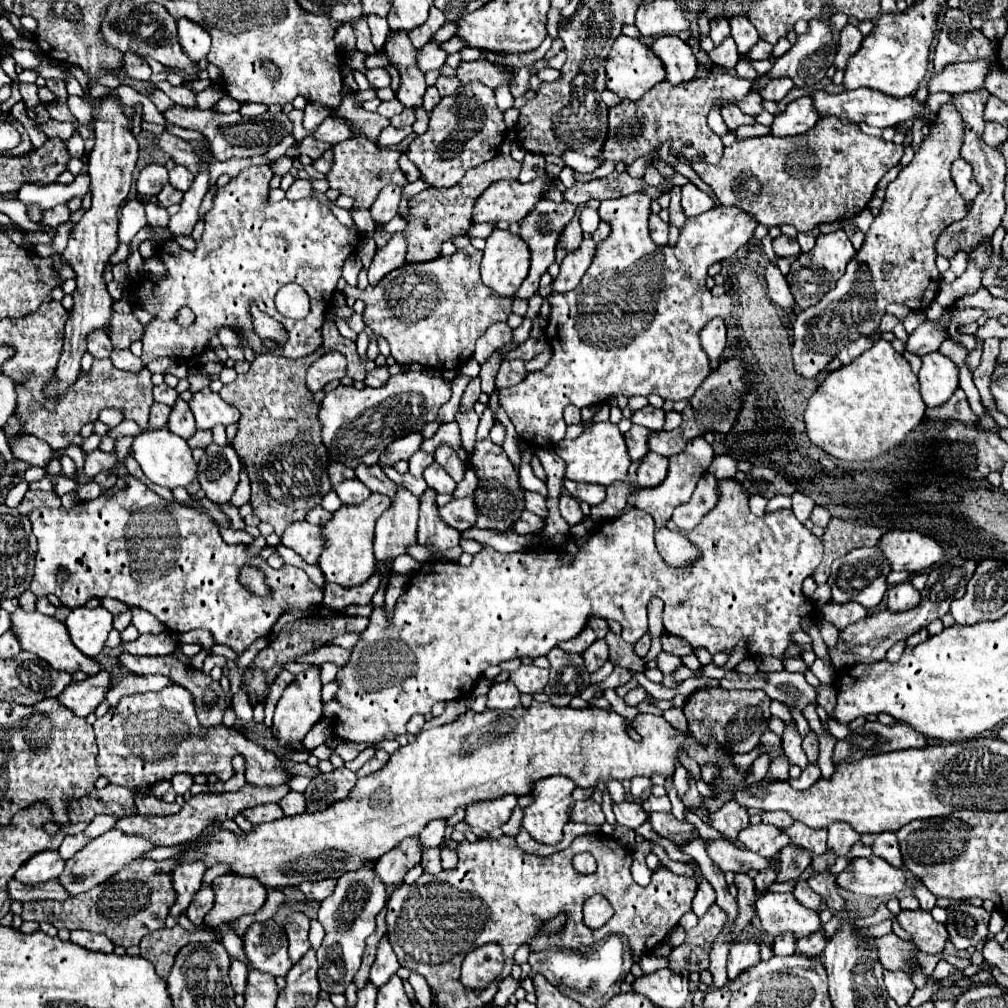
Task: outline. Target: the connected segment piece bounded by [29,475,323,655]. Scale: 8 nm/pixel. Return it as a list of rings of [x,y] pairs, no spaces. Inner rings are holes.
[[[123,475],[121,479],[127,483],[123,491],[109,495],[100,494],[95,501],[79,501],[71,509],[41,507],[29,515],[33,535],[37,537],[35,575],[29,587],[35,597],[45,597],[53,593],[67,609],[77,609],[85,605],[85,601],[91,597],[113,597],[127,603],[129,607],[141,607],[149,611],[169,631],[183,633],[187,629],[209,629],[215,643],[231,647],[237,655],[249,649],[257,639],[269,635],[273,621],[277,621],[277,613],[281,613],[281,605],[297,605],[305,609],[305,605],[319,605],[323,601],[323,589],[311,583],[303,569],[293,565],[273,569],[259,555],[251,555],[247,551],[247,545],[225,543],[221,539],[217,523],[207,513],[175,501],[165,501],[133,475]],[[161,525],[163,541],[153,541]],[[241,563],[257,565],[265,571],[265,577],[269,577],[269,585],[273,585],[273,593],[277,593],[277,601],[261,601],[261,597],[253,597],[253,593],[241,589],[237,581],[237,569],[241,569]],[[59,569],[69,571],[65,587],[57,587],[55,583],[55,575]]]

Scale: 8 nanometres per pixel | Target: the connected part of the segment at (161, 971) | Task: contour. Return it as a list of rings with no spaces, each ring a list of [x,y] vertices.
[[[175,925],[173,929],[163,927],[163,929],[157,929],[149,935],[145,935],[139,943],[139,949],[141,949],[141,957],[149,959],[155,965],[157,975],[165,977],[165,973],[169,973],[169,969],[173,965],[177,949],[181,949],[181,945],[187,945],[193,941],[199,941],[199,931],[191,933],[191,931],[185,931],[183,927]]]

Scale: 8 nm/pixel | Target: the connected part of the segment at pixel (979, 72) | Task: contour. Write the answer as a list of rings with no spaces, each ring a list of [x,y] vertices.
[[[973,61],[973,63],[953,63],[943,67],[941,73],[933,73],[927,89],[929,93],[949,91],[949,93],[965,93],[983,87],[983,79],[993,61]]]

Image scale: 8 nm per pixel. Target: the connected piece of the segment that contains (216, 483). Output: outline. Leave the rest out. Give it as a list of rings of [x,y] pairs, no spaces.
[[[211,443],[205,449],[203,459],[199,461],[199,485],[201,485],[201,489],[205,491],[205,495],[211,501],[229,503],[233,493],[235,493],[235,489],[237,489],[237,483],[239,483],[239,471],[241,471],[241,463],[239,463],[239,457],[237,457],[235,449],[231,445],[219,447],[219,445]]]

